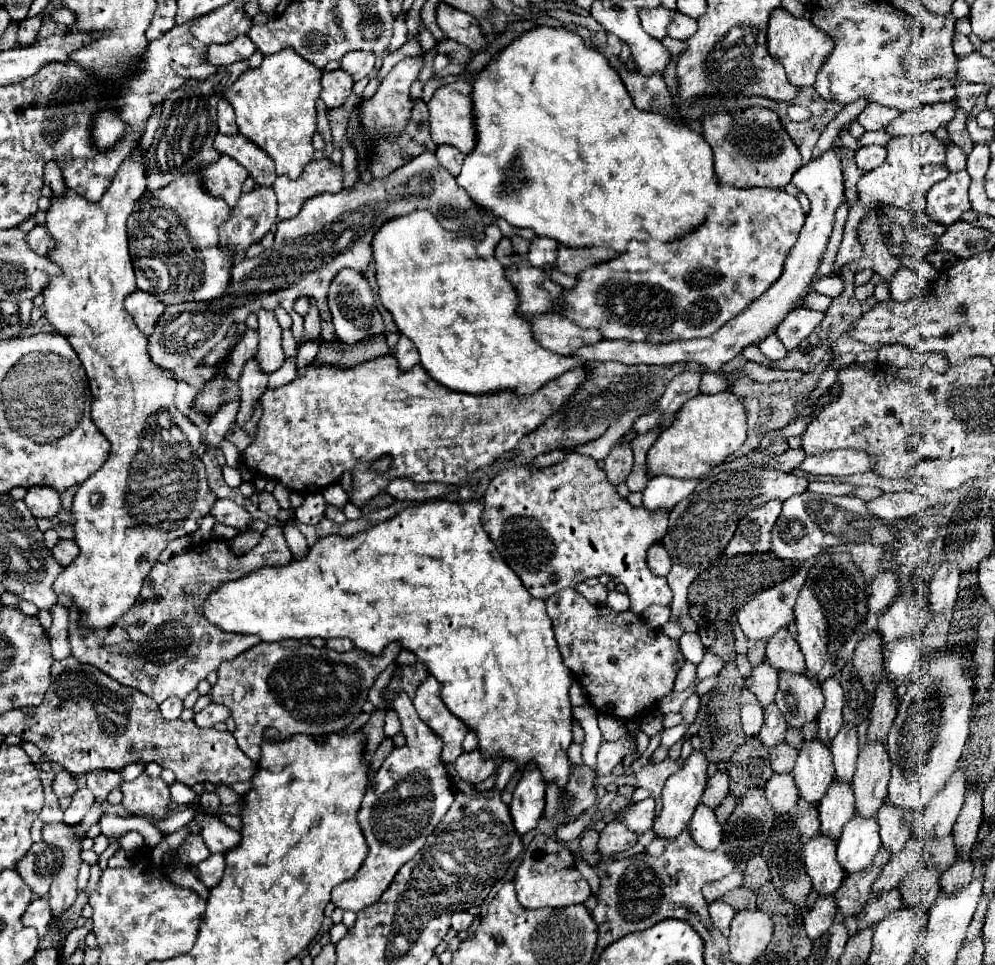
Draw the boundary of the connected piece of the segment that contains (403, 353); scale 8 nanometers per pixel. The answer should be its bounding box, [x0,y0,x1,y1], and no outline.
[394,335,420,369]

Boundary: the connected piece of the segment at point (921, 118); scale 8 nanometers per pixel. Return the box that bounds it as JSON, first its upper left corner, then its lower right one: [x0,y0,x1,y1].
[886,103,956,137]

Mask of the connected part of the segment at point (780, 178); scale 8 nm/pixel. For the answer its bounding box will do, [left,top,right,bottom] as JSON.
[704,107,802,189]

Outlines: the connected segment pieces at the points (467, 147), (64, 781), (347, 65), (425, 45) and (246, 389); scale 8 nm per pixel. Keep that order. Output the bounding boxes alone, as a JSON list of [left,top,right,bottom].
[[428,83,474,155],[52,769,78,797],[340,51,374,81],[419,23,436,52],[236,357,270,427]]

